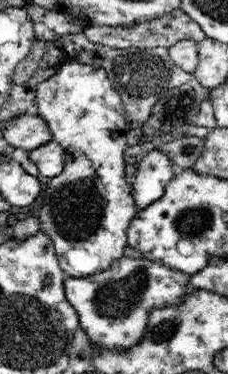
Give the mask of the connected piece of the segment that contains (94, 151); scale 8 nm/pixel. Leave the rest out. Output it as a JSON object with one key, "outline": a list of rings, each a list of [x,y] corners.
{"outline":[[[67,62],[51,78],[40,82],[35,95],[35,114],[47,123],[52,140],[58,142],[70,157],[59,176],[47,185],[41,198],[39,210],[39,231],[50,235],[62,271],[73,278],[85,278],[99,274],[110,267],[113,261],[123,257],[128,246],[128,228],[138,211],[132,197],[132,184],[125,177],[123,154],[126,145],[127,124],[126,107],[114,87],[114,80],[103,67],[78,62]]]}

